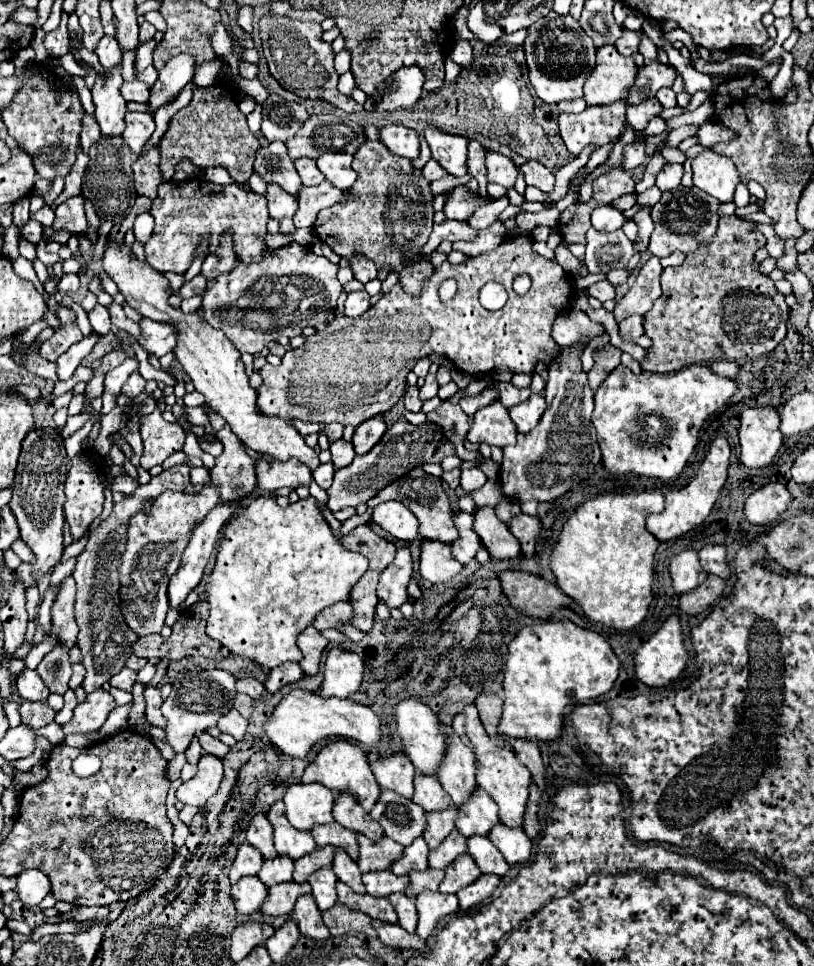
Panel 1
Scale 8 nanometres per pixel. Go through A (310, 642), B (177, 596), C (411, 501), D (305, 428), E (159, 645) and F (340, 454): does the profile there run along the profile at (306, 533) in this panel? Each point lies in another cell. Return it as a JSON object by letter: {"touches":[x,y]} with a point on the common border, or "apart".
{"A":{"touches":[297,643]},"B":{"touches":[227,522]},"C":"apart","D":"apart","E":{"touches":[206,623]},"F":"apart"}

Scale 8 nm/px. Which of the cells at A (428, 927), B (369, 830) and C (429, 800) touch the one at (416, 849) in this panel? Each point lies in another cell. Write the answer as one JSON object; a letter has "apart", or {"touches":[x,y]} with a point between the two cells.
{"A":"apart","B":"apart","C":"apart"}

